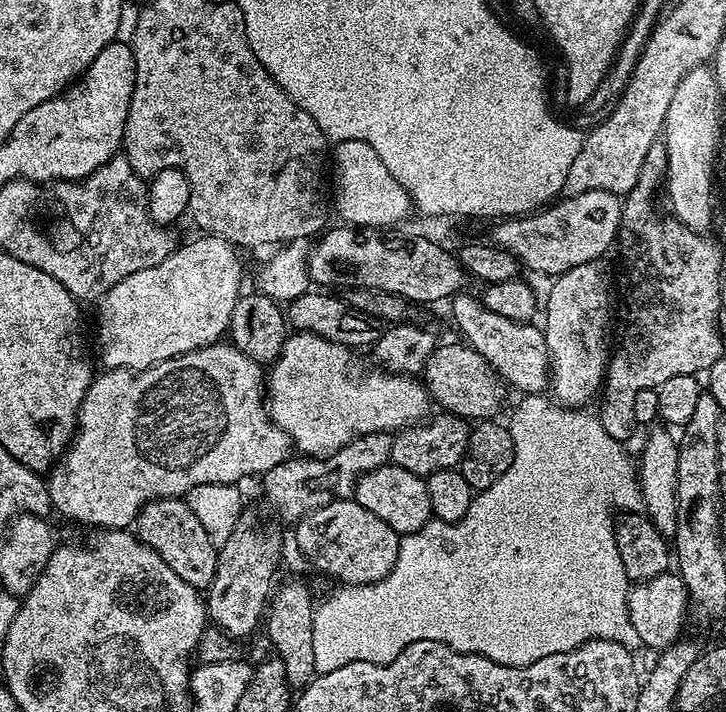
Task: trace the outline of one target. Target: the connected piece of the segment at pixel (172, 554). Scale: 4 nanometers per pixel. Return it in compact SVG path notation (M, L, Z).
M184 498L171 500L151 500L140 509L134 521L135 535L146 546L150 546L192 588L206 590L214 582L214 574L218 566L216 557L218 545L206 534L202 522L198 522L198 514L194 514L191 503Z

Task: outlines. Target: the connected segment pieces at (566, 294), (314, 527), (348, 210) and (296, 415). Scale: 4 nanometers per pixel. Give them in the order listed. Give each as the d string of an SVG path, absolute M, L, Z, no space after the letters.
M595 262L566 270L551 281L552 289L548 292L542 331L550 361L550 392L564 406L587 405L584 403L601 391L608 367L612 292L608 289L608 276L599 266Z
M332 498L321 503L294 525L296 544L312 564L344 586L373 584L394 566L401 533L395 532L378 514L370 514L355 498Z
M342 140L335 145L336 153L330 156L330 192L332 188L331 203L334 205L334 212L341 216L343 223L348 226L355 226L361 230L388 230L391 224L404 220L408 211L413 211L414 205L408 192L386 170L386 166L373 148L361 140Z
M309 332L289 335L282 354L272 361L266 376L266 396L270 401L272 421L287 434L300 454L331 454L365 432L395 433L415 426L429 415L430 393L419 379L408 374L383 374L366 378L356 374L353 353L340 344Z

